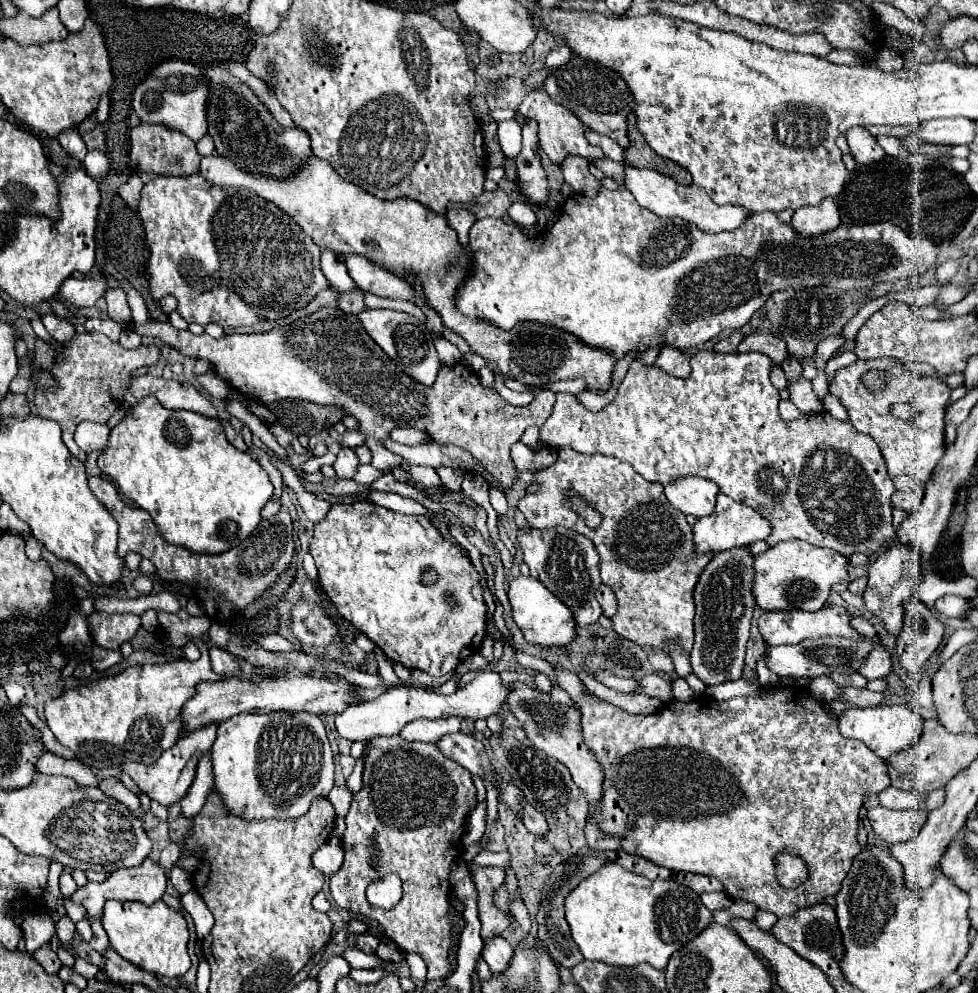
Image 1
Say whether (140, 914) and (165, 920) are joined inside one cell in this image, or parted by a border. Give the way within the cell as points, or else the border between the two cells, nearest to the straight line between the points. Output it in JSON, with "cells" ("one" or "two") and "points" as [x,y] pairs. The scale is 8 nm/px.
{"cells":"one","points":[[145,923]]}

